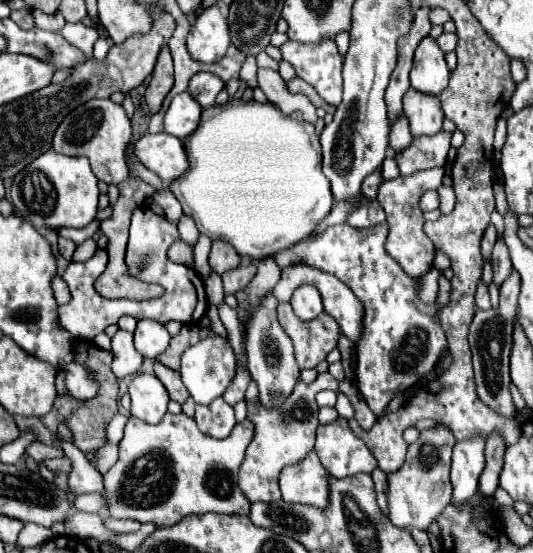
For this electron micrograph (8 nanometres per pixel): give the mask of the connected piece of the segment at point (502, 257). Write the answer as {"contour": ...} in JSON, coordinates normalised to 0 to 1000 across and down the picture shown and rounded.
{"contour":[[[942,434],[931,438],[927,456],[923,456],[923,485],[927,485],[927,514],[942,517],[942,510],[957,499],[961,492],[961,474],[953,467],[953,448]]]}

